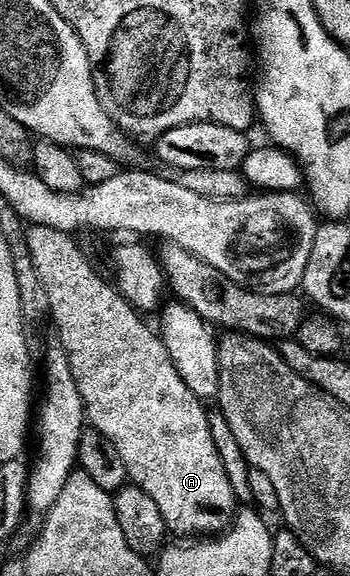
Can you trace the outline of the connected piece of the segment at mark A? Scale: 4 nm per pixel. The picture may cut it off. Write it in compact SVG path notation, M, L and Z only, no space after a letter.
M32 225L26 234L27 244L31 250L31 258L34 259L35 267L39 270L39 276L43 284L47 288L47 295L50 298L51 324L57 327L57 336L60 347L64 348L65 353L69 355L71 362L71 370L77 379L77 385L81 388L81 397L85 400L87 409L87 420L97 432L109 439L119 450L119 454L123 456L123 462L126 463L128 479L132 481L138 488L142 488L147 494L151 494L151 498L155 498L155 506L159 506L159 510L163 514L168 531L186 532L191 538L212 538L218 534L224 533L226 529L234 523L235 513L238 511L239 497L237 491L231 486L231 478L227 474L227 470L221 461L219 450L215 446L215 438L213 437L213 424L209 416L205 413L206 405L203 401L192 393L187 386L187 382L180 377L176 370L175 362L171 360L171 354L168 353L167 347L161 340L160 335L156 331L153 332L144 324L142 317L136 308L130 306L128 302L121 297L121 293L117 291L112 283L109 284L89 265L87 257L81 253L81 248L76 244L74 237L68 232L60 232L59 230L51 230L47 226Z

